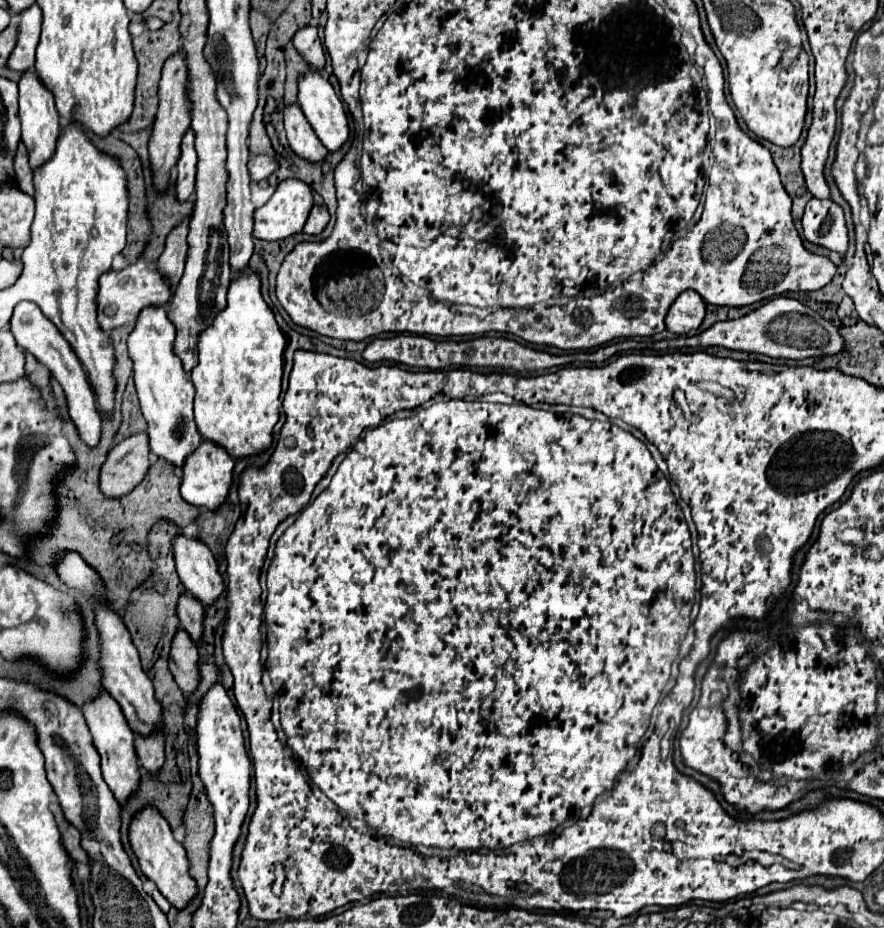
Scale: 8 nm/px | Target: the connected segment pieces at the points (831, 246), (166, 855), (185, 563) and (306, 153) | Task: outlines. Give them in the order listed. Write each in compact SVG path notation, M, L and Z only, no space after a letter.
M812 198L802 216L802 226L806 240L840 254L848 250L848 226L844 210L834 200Z
M146 806L138 812L138 816L132 816L128 838L140 862L142 874L158 886L158 890L166 896L166 900L172 906L176 906L178 910L184 908L188 900L196 896L196 882L188 874L188 858L184 846L172 836L172 828L166 824L166 820L162 820L162 816L158 816L158 810Z
M178 534L172 540L172 550L178 576L186 590L204 606L212 604L222 594L224 584L210 548L200 538Z
M288 104L284 108L284 126L288 134L288 144L298 156L312 162L326 158L328 152L324 144L318 140L318 136L314 136L310 124L306 124L306 116L302 116L298 104Z

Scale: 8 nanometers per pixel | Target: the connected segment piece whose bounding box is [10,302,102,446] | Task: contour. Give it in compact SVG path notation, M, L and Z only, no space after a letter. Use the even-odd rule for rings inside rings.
M20 302L20 304L16 304L12 320L10 320L10 328L12 328L12 334L14 334L16 342L18 342L18 346L22 346L26 352L34 354L40 362L44 362L48 366L48 370L52 372L52 376L60 382L60 386L64 388L66 398L68 398L70 418L76 424L76 428L80 432L80 438L88 446L96 446L98 438L100 438L100 424L102 424L102 420L100 420L98 410L96 410L94 392L92 392L92 388L88 384L86 372L84 372L78 356L74 356L74 350L66 344L62 332L58 332L58 328L42 314L38 304L34 304L34 302Z

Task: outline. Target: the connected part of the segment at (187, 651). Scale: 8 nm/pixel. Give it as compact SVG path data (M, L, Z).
M182 628L174 634L170 646L170 664L168 664L174 680L182 688L184 696L188 696L198 684L198 650L194 640Z

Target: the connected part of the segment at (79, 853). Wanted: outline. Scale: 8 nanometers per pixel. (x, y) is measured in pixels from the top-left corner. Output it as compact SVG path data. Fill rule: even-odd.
M68 824L68 828L62 832L62 844L64 844L66 852L70 854L70 858L88 864L88 856L86 856L86 852L80 848L80 832L78 832L72 824Z

